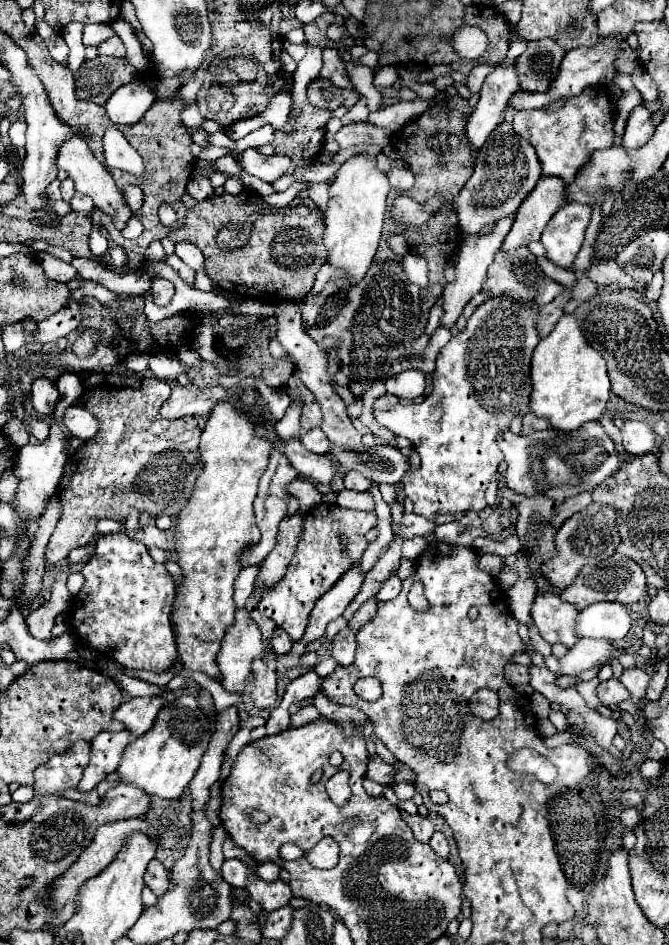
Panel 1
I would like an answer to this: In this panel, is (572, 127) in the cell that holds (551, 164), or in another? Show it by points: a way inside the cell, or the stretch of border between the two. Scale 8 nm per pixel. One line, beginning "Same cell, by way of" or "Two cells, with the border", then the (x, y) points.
Same cell, by way of (566, 148)

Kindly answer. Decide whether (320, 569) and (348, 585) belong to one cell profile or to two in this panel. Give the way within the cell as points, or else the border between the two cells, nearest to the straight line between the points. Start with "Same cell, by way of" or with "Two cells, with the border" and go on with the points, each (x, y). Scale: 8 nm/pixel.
Two cells, with the border (303, 639), (309, 621), (310, 613), (312, 612), (314, 605), (344, 576), (344, 573), (347, 573), (355, 564), (359, 564)

